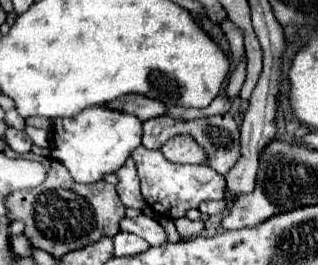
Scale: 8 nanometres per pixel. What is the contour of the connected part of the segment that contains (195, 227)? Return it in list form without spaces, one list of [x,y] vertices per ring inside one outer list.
[[[180,217],[174,223],[176,223],[176,229],[182,235],[182,239],[192,239],[192,237],[200,235],[202,229],[204,229],[204,221],[200,221],[200,219],[198,221],[190,221],[188,217]]]

